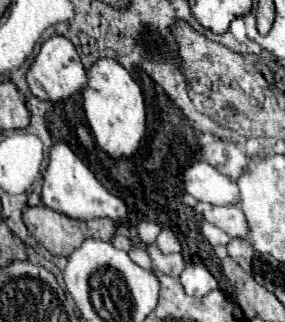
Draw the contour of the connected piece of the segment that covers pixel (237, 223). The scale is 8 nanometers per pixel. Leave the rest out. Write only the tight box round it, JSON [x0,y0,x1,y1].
[194,202,248,238]

